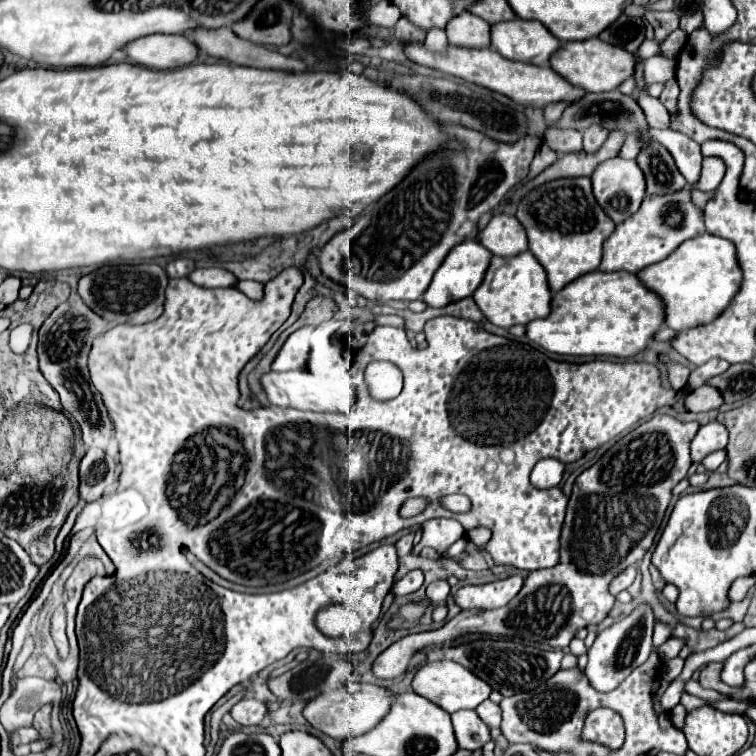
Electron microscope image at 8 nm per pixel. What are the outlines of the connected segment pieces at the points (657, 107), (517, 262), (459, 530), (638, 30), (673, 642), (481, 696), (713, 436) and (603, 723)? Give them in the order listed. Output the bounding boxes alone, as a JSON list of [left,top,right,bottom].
[[637,88,669,128],[473,252,551,328],[412,518,465,555],[597,16,645,52],[657,638,685,660],[411,660,491,712],[690,421,729,463],[581,708,625,750]]

